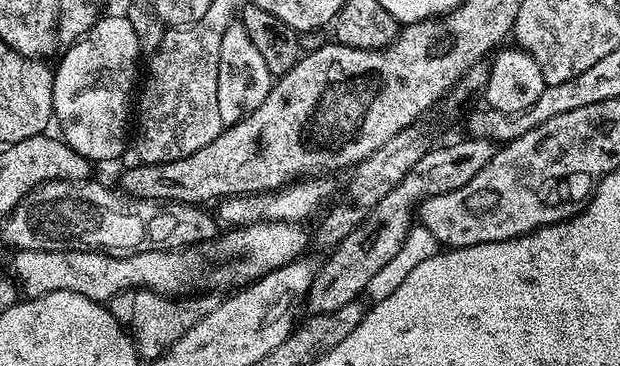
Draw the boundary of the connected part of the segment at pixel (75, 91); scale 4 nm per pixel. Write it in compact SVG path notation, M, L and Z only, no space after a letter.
M101 16L82 38L77 39L66 50L69 51L62 56L61 63L53 70L53 117L56 125L61 125L60 137L90 164L109 162L125 150L125 129L129 126L129 101L134 101L135 87L139 82L137 58L139 59L141 49L139 40L135 40L135 28L131 28L128 16Z

